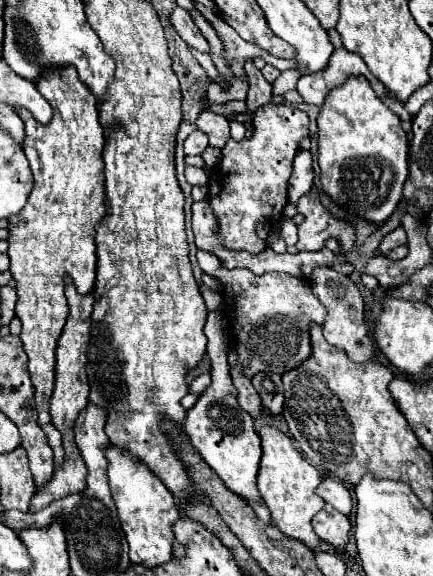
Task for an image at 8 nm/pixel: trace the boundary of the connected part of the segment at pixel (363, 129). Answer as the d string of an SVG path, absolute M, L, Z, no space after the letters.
M348 77L348 81L336 89L332 89L332 93L328 93L322 109L320 109L320 115L318 115L318 163L320 163L320 183L322 183L322 189L324 193L342 209L346 209L348 213L356 213L358 217L366 219L368 223L374 223L374 225L384 225L386 219L396 211L398 207L398 201L402 199L402 185L408 177L408 135L406 131L402 129L400 125L400 117L396 113L392 113L380 99L378 95L374 93L374 89L370 87L370 81L366 77Z

